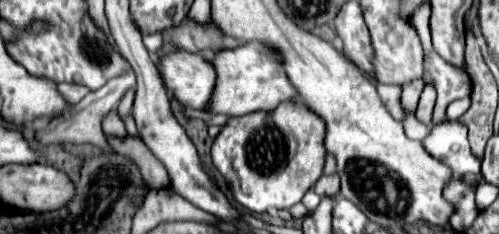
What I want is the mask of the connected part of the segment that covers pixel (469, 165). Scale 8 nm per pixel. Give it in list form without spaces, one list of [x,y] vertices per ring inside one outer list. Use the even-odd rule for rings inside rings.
[[[446,120],[446,122],[434,124],[426,140],[422,140],[422,144],[430,156],[450,166],[458,178],[468,172],[474,172],[474,174],[480,172],[480,160],[470,152],[470,146],[468,146],[466,126],[458,120],[456,122]]]

